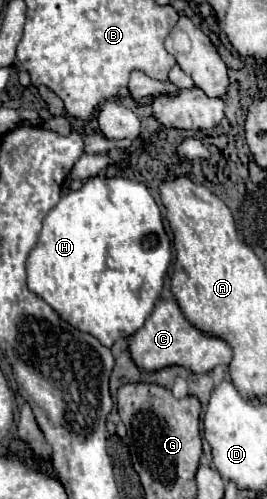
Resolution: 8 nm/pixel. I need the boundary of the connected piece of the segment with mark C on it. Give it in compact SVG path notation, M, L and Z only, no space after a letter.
M162 299L154 305L152 315L146 319L144 327L134 333L130 339L130 353L138 367L146 367L146 371L156 371L158 367L182 365L192 373L210 373L218 365L230 365L232 347L214 335L206 335L198 331L180 311L174 299Z

